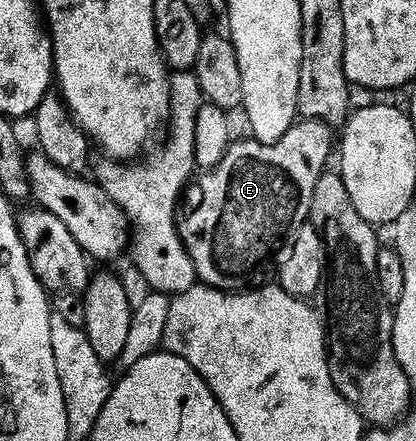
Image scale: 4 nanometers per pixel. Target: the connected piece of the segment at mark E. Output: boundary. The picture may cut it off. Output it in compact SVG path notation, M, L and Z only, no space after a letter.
M301 119L277 144L233 143L218 167L201 175L204 177L200 184L193 183L187 189L178 208L178 223L199 283L220 292L243 292L249 287L248 279L275 252L283 253L291 245L294 237L309 223L314 190L329 167L332 132L333 129L320 120Z

